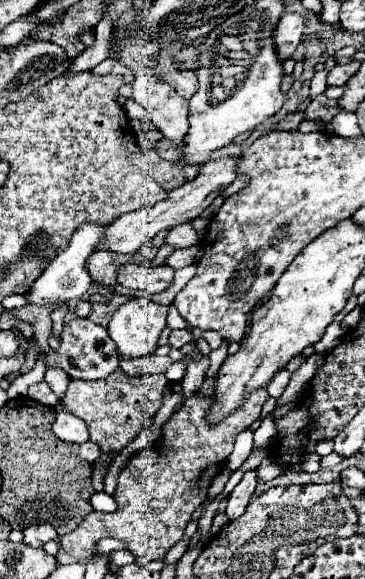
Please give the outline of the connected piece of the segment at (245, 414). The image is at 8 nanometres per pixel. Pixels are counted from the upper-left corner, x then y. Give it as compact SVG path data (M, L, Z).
M254 390L254 394L250 394L250 398L230 418L218 424L208 424L206 414L210 412L212 396L194 394L188 398L182 410L178 410L162 426L160 444L134 454L120 472L114 492L118 510L112 514L88 514L74 532L60 538L62 548L72 558L84 560L94 556L94 546L98 540L118 538L126 542L128 550L136 558L164 558L166 552L184 536L192 512L208 498L208 488L214 476L234 450L234 438L260 418L260 410L266 400L266 390Z

